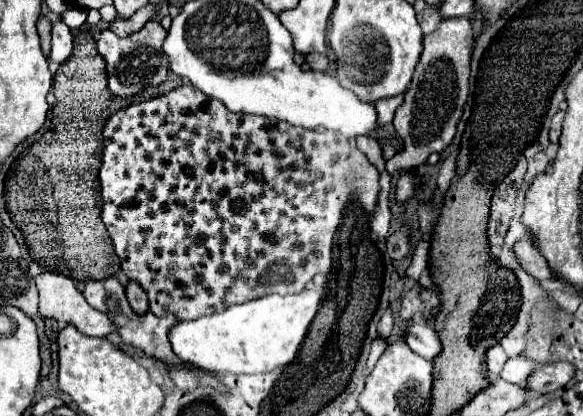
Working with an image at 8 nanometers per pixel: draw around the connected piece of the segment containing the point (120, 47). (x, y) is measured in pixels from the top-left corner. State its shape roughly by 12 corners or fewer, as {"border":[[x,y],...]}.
{"border":[[156,20],[120,38],[102,30],[108,88],[134,96],[162,84],[166,32]]}

